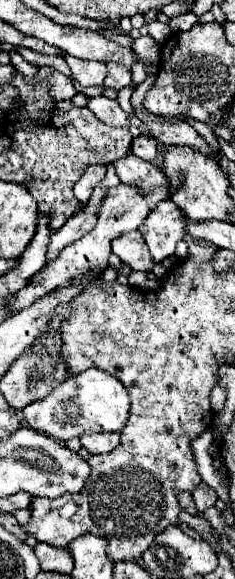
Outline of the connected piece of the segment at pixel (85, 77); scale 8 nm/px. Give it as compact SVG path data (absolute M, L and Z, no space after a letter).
M66 55L64 59L66 59L68 67L70 67L72 77L74 77L80 85L84 85L84 87L90 87L90 85L102 87L102 85L104 85L104 79L106 79L106 75L108 75L106 65L102 65L102 63L98 63L98 61L82 61L82 59L70 57L70 55Z

